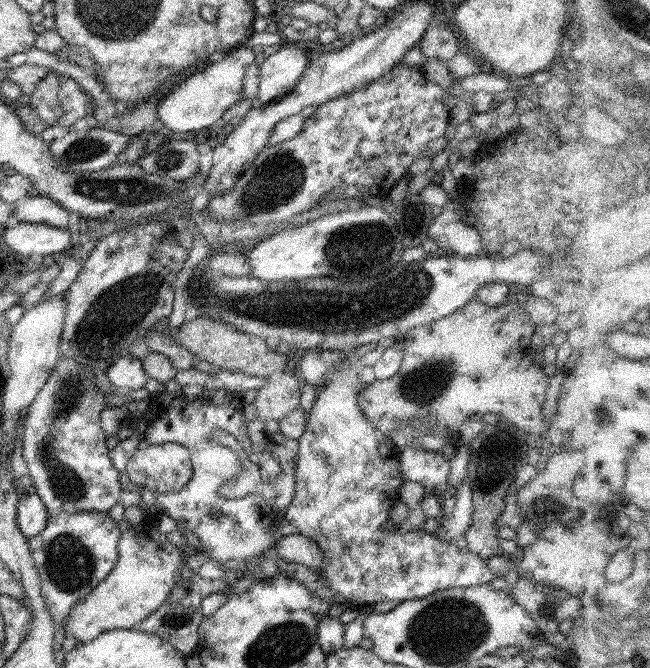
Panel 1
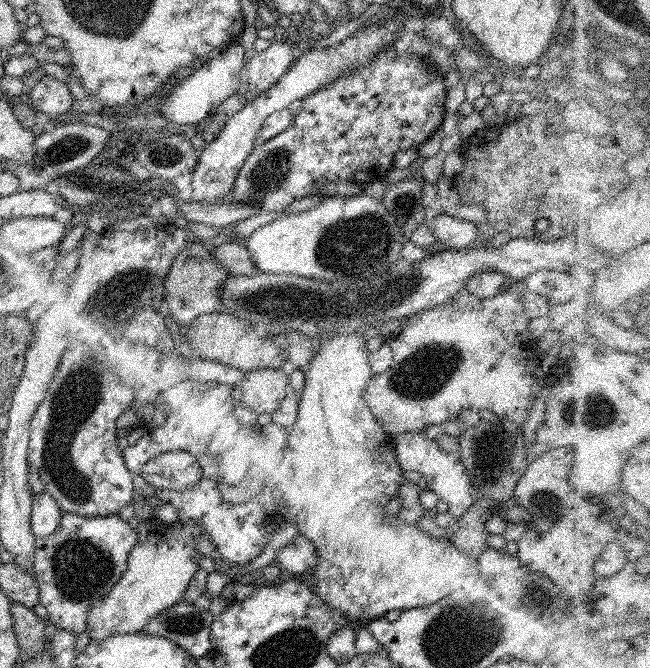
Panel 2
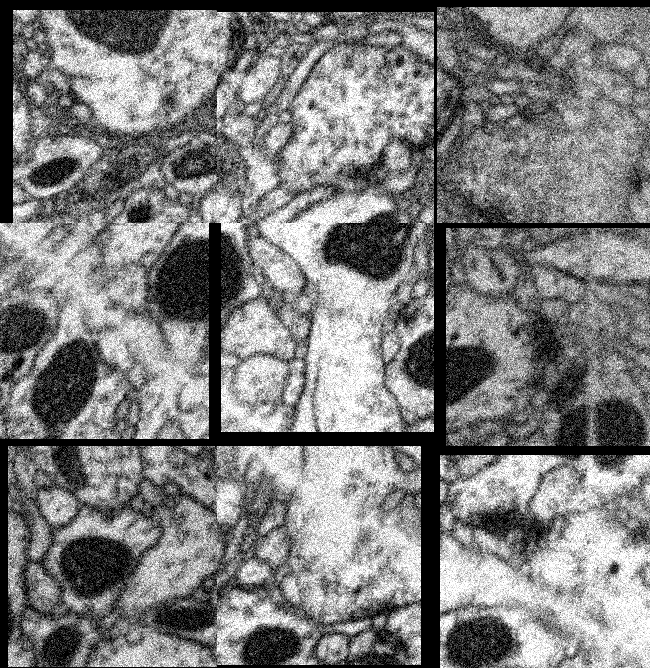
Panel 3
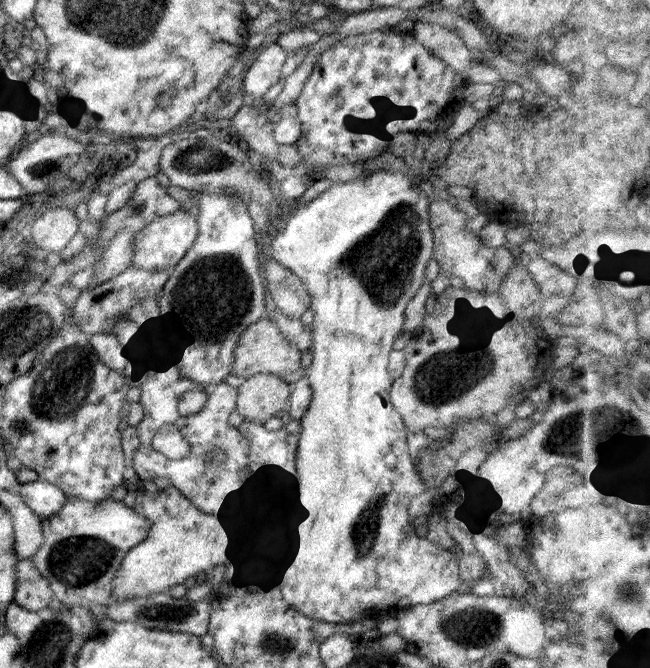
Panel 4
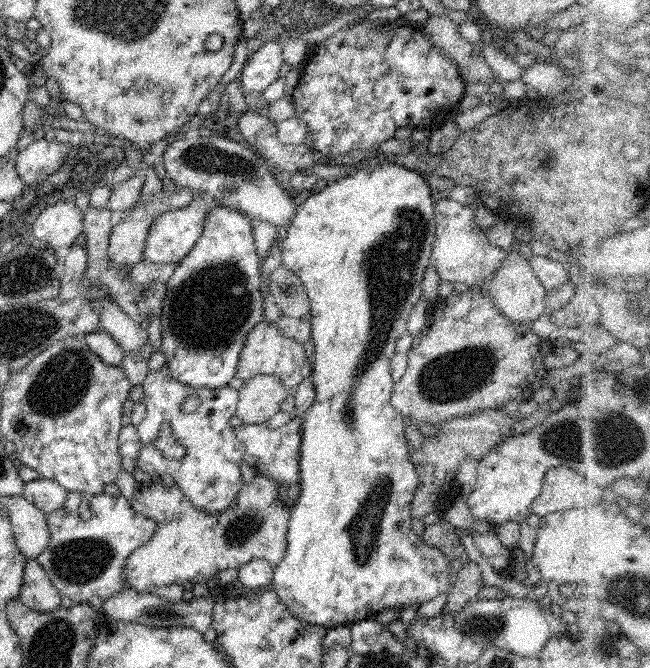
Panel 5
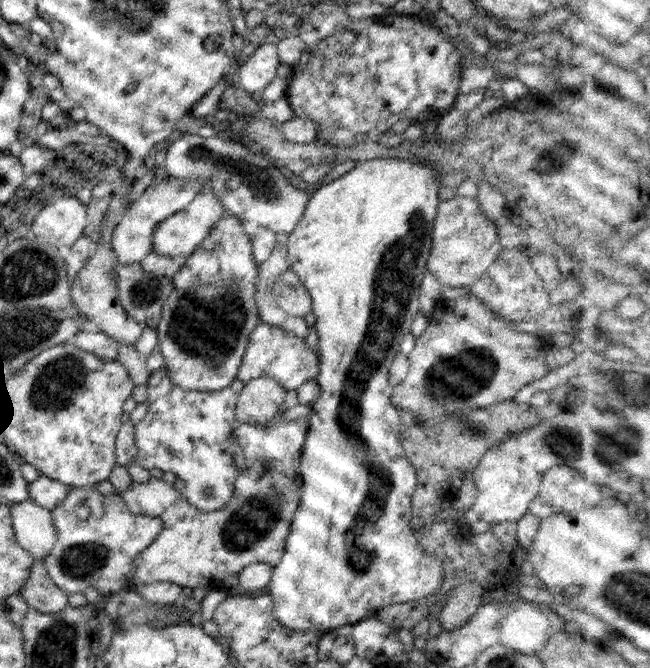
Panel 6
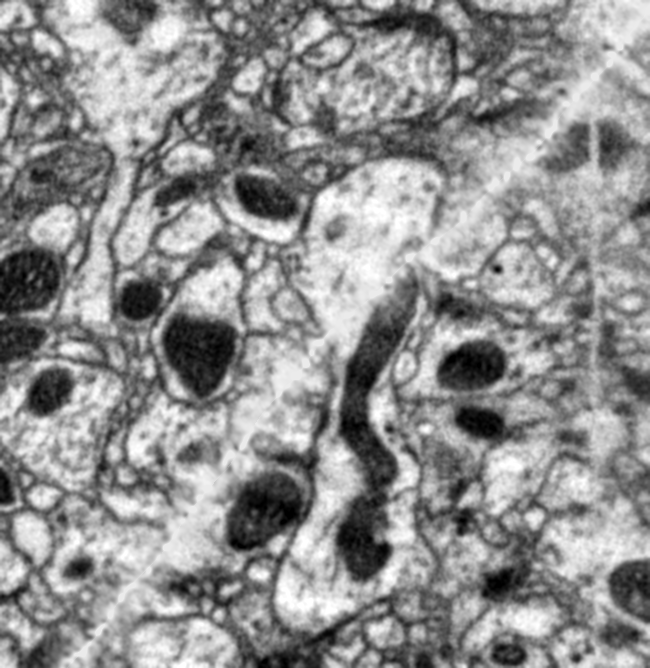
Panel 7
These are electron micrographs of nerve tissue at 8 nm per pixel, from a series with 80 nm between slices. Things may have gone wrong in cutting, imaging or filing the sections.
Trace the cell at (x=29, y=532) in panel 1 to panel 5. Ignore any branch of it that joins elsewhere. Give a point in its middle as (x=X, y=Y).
(x=48, y=496)

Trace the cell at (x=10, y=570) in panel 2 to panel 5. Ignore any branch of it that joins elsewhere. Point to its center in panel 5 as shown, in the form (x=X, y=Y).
(x=38, y=593)

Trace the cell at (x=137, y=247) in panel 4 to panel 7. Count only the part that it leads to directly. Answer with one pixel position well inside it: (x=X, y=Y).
(x=202, y=224)

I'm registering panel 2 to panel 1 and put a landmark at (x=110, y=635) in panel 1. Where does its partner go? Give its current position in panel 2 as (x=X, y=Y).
(x=119, y=641)

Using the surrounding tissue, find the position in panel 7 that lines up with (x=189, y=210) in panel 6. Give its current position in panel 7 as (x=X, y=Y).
(x=182, y=218)

